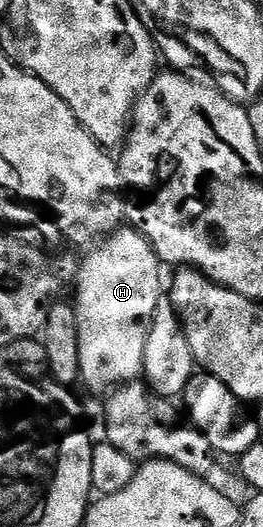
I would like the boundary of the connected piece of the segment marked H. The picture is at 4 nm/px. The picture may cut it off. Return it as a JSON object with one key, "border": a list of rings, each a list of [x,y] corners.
{"border":[[[120,229],[112,232],[106,239],[102,240],[98,245],[92,246],[88,251],[91,252],[89,252],[87,256],[82,256],[79,265],[79,277],[76,279],[73,288],[73,294],[75,294],[73,306],[77,313],[77,341],[81,349],[81,373],[79,374],[79,378],[82,386],[87,386],[91,391],[104,391],[104,393],[110,393],[114,391],[116,387],[121,387],[125,383],[134,383],[142,376],[143,362],[145,361],[145,341],[147,340],[147,334],[151,328],[151,322],[153,321],[155,310],[161,298],[161,292],[159,292],[159,290],[161,290],[162,287],[164,290],[165,287],[165,279],[163,283],[162,277],[159,276],[161,264],[157,257],[157,253],[151,248],[151,242],[149,242],[141,232],[134,229]]]}

